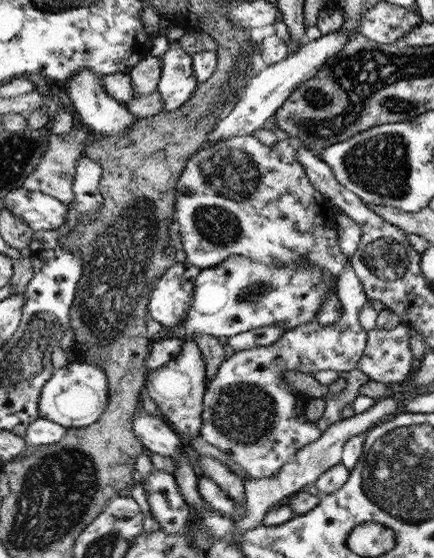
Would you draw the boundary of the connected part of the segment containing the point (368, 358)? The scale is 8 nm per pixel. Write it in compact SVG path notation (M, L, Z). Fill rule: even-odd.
M402 322L394 329L367 331L367 346L358 368L370 381L386 386L409 380L417 363L410 349L410 325Z

